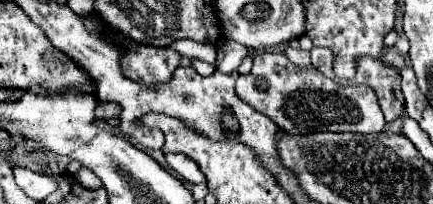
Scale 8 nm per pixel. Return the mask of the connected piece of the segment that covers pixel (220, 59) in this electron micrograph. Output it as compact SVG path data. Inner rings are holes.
M225 40L225 42L219 42L217 46L217 70L227 74L227 72L233 72L237 70L237 66L243 62L243 58L247 56L247 48L233 42L233 40Z

